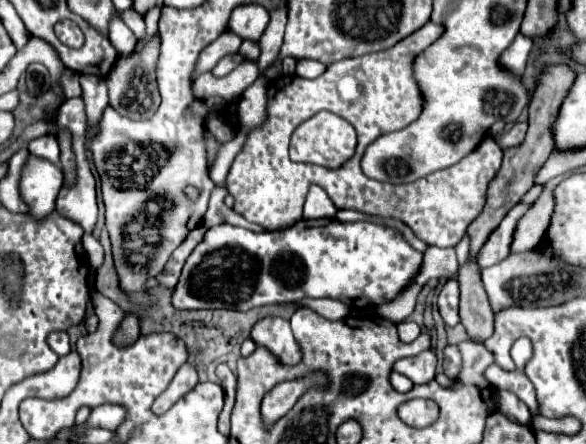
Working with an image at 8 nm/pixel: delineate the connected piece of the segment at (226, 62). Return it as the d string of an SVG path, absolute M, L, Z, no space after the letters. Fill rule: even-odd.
M226 55L226 57L222 57L220 61L218 61L218 65L212 69L212 75L214 77L224 77L226 73L230 73L238 63L242 63L244 61L244 57L242 55Z

